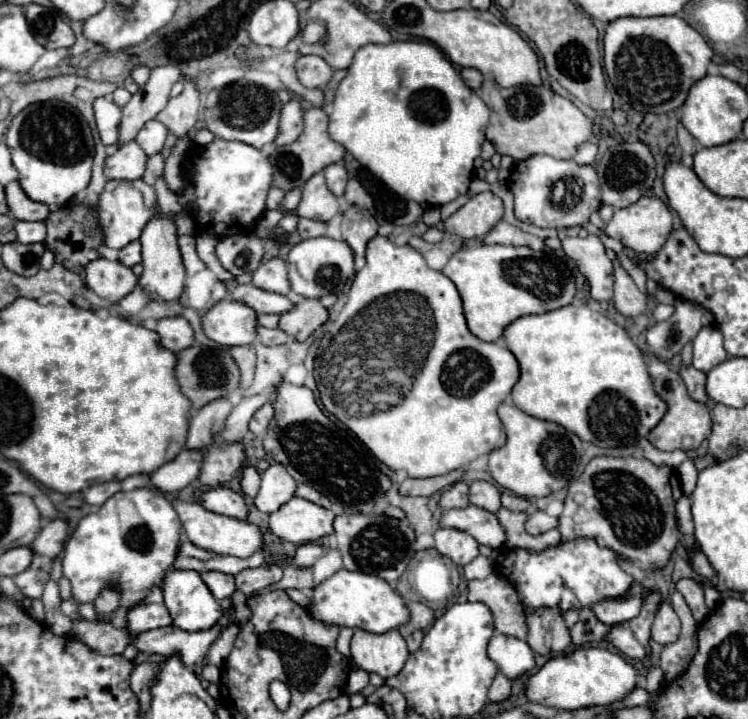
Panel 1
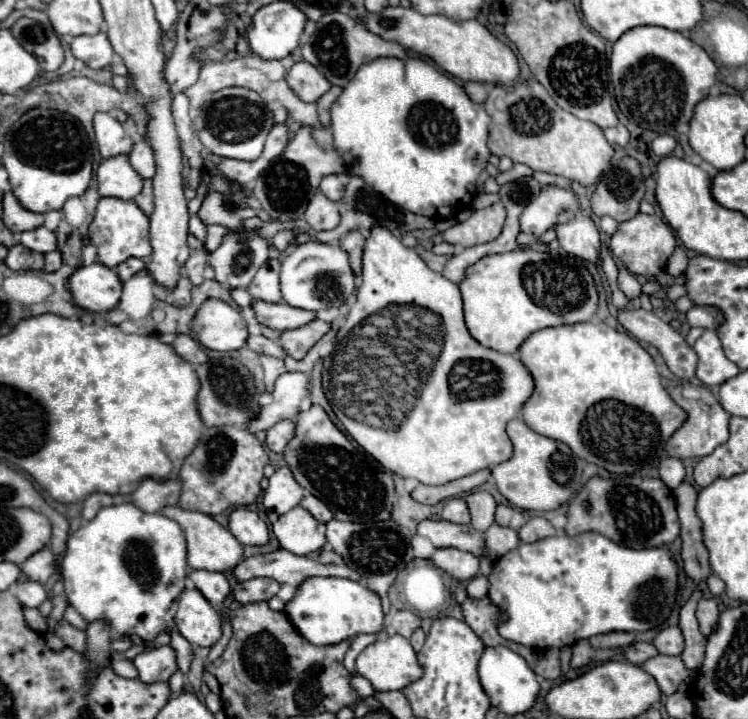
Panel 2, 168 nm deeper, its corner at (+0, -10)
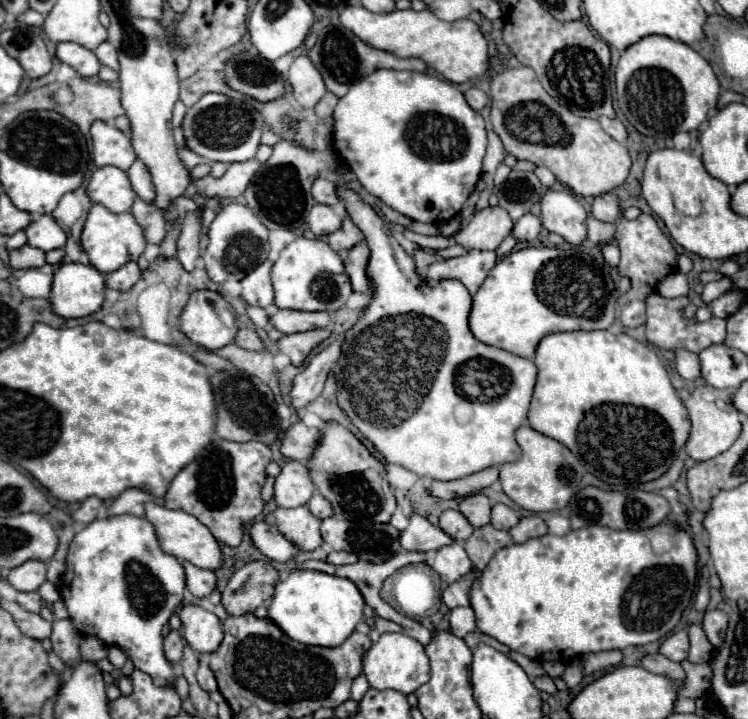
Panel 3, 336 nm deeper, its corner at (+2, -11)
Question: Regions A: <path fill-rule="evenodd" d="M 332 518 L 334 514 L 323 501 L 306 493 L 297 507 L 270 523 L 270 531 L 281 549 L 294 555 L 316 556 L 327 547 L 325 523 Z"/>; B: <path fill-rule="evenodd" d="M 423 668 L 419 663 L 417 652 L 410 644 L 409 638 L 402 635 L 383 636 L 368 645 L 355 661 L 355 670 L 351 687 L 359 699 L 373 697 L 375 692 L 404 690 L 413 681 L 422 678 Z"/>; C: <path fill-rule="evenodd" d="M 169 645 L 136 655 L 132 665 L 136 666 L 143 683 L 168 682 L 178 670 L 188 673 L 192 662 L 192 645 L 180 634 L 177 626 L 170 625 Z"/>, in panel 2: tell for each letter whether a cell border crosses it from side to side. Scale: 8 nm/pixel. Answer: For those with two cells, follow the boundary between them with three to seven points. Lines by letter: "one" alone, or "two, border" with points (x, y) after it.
A: two, border (299, 504), (312, 515), (324, 524)
B: two, border (354, 673), (361, 674), (369, 682), (374, 692)
C: two, border (169, 644), (176, 653), (176, 662), (179, 669)

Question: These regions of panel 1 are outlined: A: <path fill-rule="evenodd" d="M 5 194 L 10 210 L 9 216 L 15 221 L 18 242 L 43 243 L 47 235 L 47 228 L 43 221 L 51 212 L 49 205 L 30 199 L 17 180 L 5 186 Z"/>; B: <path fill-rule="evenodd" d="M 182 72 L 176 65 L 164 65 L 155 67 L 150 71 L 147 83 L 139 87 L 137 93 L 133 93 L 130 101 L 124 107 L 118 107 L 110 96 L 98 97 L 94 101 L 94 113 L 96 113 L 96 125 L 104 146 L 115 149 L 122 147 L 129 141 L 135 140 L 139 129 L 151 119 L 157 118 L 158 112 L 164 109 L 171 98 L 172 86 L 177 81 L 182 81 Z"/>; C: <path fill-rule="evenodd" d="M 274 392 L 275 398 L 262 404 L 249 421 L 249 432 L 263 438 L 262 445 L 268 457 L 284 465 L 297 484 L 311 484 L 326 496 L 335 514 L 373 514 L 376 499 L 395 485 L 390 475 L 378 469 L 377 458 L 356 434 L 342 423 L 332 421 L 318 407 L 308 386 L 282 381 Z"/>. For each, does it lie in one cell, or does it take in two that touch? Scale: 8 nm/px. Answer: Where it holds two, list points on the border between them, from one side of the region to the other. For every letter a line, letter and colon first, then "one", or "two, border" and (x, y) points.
A: two, border (15, 221), (18, 219), (40, 220), (42, 222)
B: two, border (121, 107), (118, 136), (112, 147)
C: two, border (271, 402), (270, 404), (273, 408), (272, 421), (266, 427), (262, 436)

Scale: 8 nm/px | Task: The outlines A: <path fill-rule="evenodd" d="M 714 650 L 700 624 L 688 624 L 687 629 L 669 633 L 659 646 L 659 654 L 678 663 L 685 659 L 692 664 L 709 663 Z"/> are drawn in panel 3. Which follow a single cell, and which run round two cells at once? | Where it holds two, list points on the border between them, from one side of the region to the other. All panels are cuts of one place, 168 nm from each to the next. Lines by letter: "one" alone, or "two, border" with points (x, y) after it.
A: two, border (687, 629), (688, 644), (687, 658)

